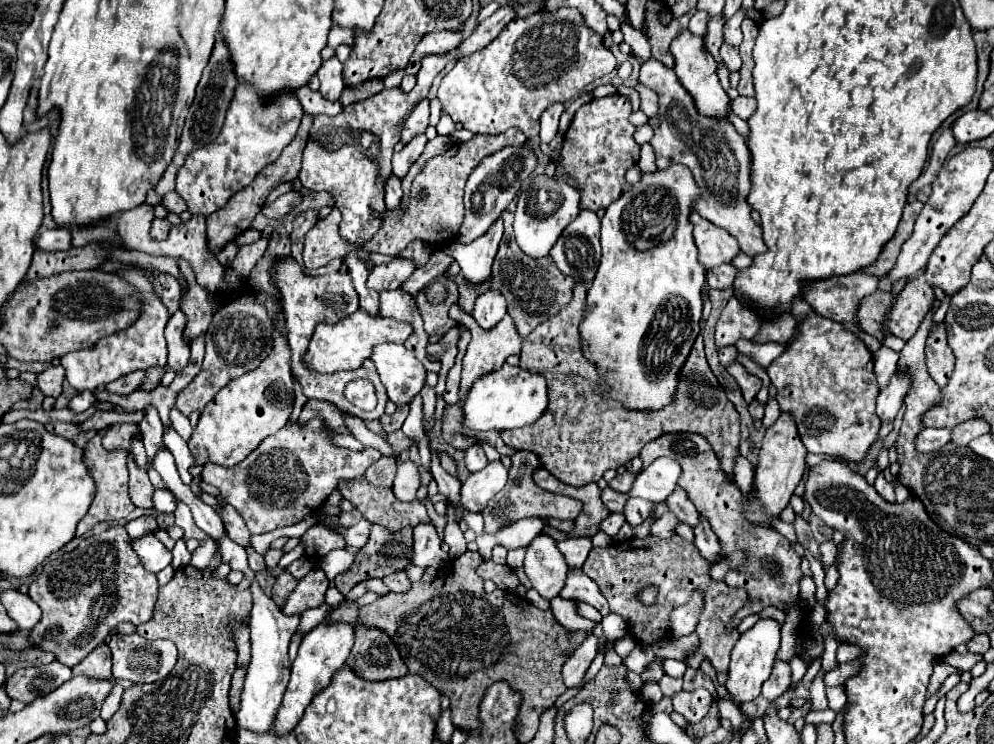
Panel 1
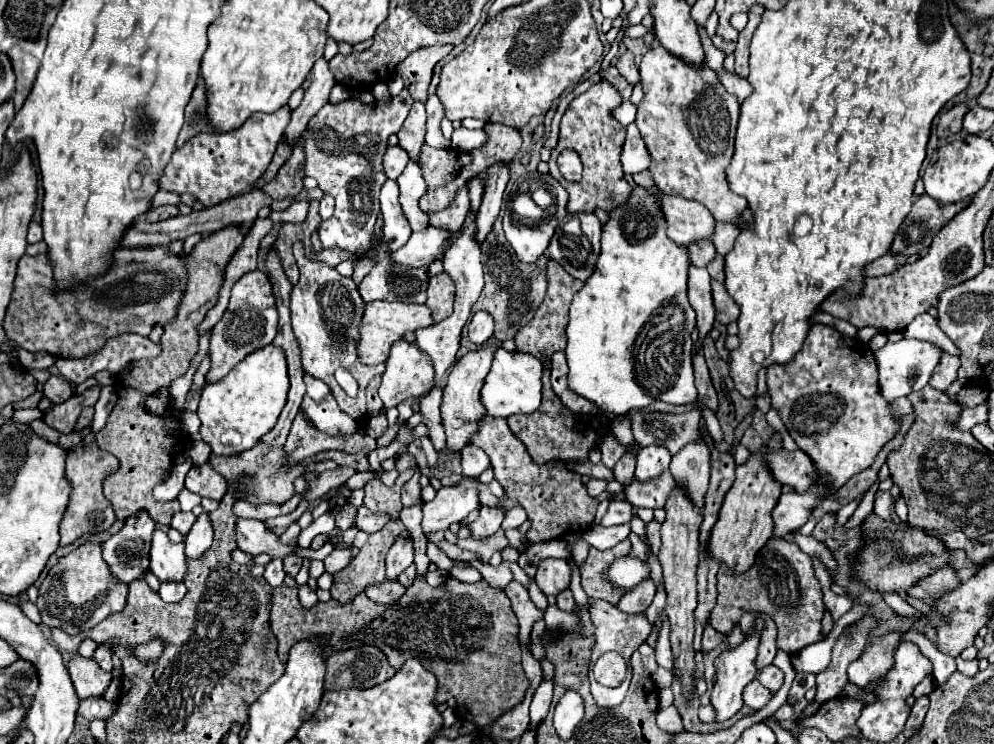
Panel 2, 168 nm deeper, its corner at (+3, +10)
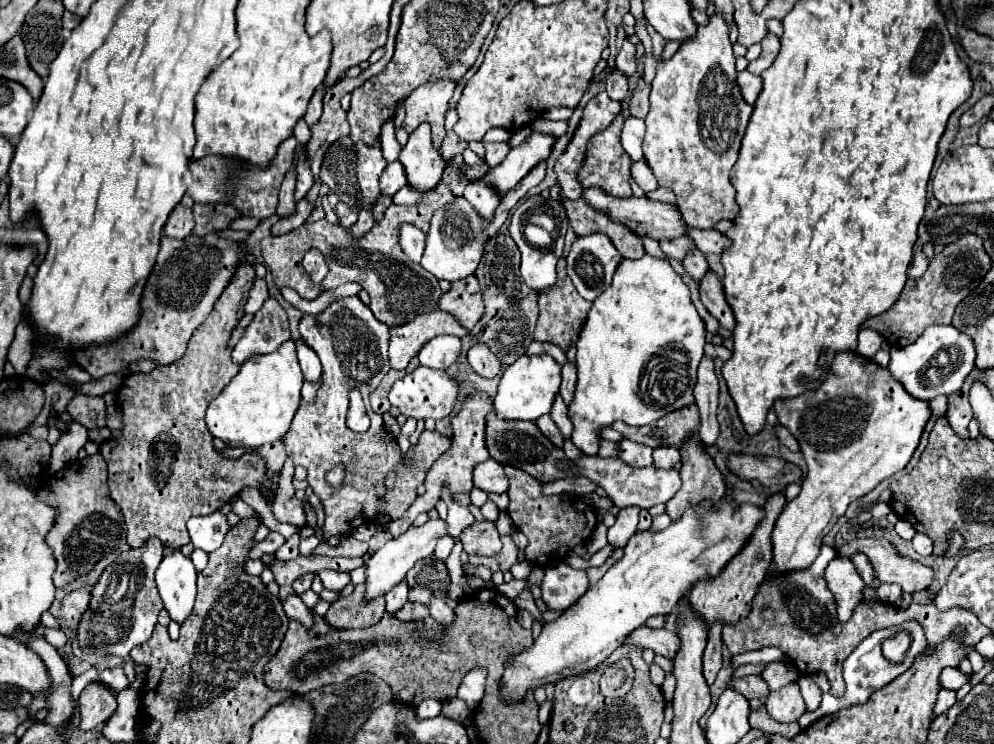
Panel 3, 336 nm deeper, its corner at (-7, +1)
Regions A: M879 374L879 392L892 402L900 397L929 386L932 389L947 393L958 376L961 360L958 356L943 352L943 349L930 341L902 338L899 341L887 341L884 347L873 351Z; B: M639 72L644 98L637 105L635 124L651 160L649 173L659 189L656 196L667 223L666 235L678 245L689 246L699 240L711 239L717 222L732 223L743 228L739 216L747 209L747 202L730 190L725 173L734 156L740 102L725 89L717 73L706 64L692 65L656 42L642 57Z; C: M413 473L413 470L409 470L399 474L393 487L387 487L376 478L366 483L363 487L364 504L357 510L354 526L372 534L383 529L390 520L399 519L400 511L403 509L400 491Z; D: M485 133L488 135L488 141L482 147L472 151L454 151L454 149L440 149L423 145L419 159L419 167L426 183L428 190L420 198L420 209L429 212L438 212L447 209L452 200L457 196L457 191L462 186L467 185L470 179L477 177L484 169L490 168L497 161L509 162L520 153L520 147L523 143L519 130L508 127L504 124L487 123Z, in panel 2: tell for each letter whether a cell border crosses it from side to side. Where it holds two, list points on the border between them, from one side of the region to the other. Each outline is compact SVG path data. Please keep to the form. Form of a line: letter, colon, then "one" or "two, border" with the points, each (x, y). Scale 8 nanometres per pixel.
A: two, border (943, 352), (933, 368), (928, 382), (929, 385)
B: two, border (659, 191), (697, 200), (717, 221)
C: two, border (363, 505), (371, 510), (385, 511), (393, 519)
D: one

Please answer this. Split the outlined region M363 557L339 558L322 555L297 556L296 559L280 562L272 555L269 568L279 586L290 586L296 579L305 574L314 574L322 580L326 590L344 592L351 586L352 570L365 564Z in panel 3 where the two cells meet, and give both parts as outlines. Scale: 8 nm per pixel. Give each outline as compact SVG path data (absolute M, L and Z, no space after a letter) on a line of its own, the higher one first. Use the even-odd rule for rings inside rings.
M272 555L269 568L274 575L279 586L290 586L296 579L305 574L317 575L321 570L336 570L350 573L352 570L365 564L363 557L339 558L322 555L297 556L296 559L280 562L276 556Z
M321 570L320 573L317 574L319 576L320 580L322 580L323 587L326 590L332 590L332 591L341 591L344 592L351 586L350 583L350 577L351 574L347 572L339 572L336 570Z

